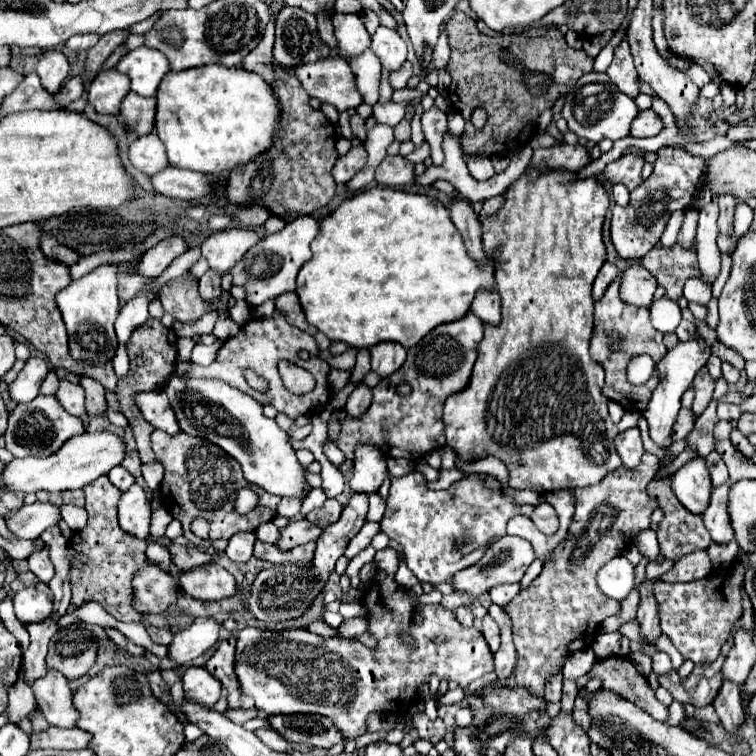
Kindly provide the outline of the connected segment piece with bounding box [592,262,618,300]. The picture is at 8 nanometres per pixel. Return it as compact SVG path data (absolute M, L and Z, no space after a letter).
M604 262L604 266L600 268L600 272L598 272L596 280L594 280L594 292L592 292L592 294L594 294L594 300L598 300L598 298L604 294L606 286L610 286L610 282L612 282L616 276L618 276L616 264Z

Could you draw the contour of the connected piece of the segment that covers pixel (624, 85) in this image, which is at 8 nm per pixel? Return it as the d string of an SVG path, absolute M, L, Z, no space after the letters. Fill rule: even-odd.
M622 40L614 48L614 60L608 66L606 74L618 86L620 92L628 94L630 98L636 98L638 96L638 86L636 86L638 74L636 74L634 62L632 62L632 52L630 52L630 46L628 46L626 40Z

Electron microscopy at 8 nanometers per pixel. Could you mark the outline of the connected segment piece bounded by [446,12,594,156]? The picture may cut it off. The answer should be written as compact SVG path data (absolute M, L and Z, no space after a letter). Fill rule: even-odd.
M456 12L446 22L446 32L448 32L450 50L452 50L450 62L446 64L446 72L452 76L452 84L448 88L448 98L454 106L454 110L458 110L466 120L466 130L460 138L464 154L488 154L488 156L500 154L500 156L504 156L504 154L522 150L522 146L526 142L530 142L530 138L534 136L534 130L536 130L534 124L540 118L540 114L544 110L552 108L554 102L562 94L566 94L570 90L570 86L580 76L592 72L594 60L584 50L570 48L554 24L548 24L546 34L536 36L536 38L526 38L526 36L518 36L518 34L502 34L496 38L488 38L476 28L476 22L470 16L466 16L464 12ZM476 108L484 108L488 114L482 130L474 128L474 124L472 124L472 112Z

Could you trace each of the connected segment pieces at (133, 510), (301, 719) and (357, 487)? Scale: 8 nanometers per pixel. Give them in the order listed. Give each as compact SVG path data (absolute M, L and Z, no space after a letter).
M134 484L130 490L122 494L120 504L118 504L120 528L138 540L148 540L150 516L152 516L150 500L146 492L138 484Z
M278 714L266 718L268 728L282 734L284 740L306 744L312 748L332 748L342 740L332 722L322 716L310 714Z
M358 444L354 450L354 474L350 488L354 492L376 492L386 476L386 456L372 444Z

